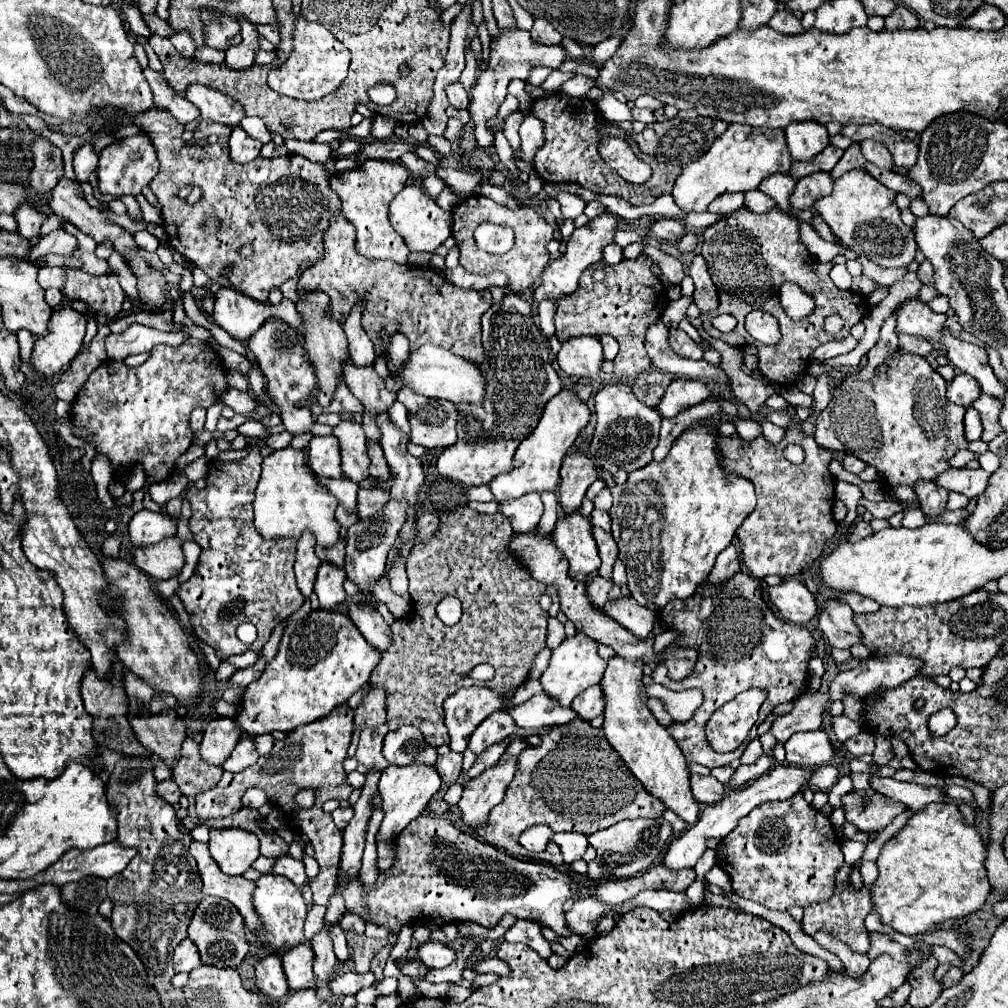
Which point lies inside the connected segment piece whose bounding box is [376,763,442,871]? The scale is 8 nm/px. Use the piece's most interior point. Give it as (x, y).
(406, 790)

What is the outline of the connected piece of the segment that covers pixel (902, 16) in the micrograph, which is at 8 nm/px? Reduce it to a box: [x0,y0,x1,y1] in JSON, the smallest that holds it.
[886,5,920,29]

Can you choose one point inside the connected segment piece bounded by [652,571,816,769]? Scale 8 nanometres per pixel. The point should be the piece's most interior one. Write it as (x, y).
(741, 644)

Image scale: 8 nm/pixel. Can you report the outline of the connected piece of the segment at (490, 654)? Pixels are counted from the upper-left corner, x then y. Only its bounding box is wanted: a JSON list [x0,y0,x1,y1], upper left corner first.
[370,507,550,747]

